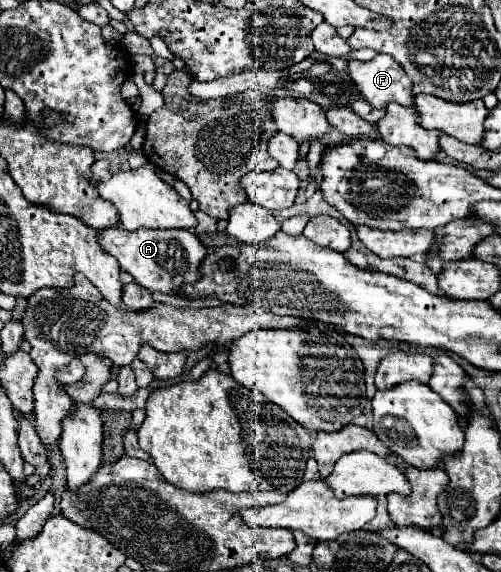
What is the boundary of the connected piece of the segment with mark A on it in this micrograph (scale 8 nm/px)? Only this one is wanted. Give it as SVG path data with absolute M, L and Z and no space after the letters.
M115 225L99 233L101 245L111 253L123 271L133 275L133 279L149 291L175 293L183 283L195 283L199 279L199 263L207 255L207 249L201 245L197 235L187 229L135 229L129 233Z

